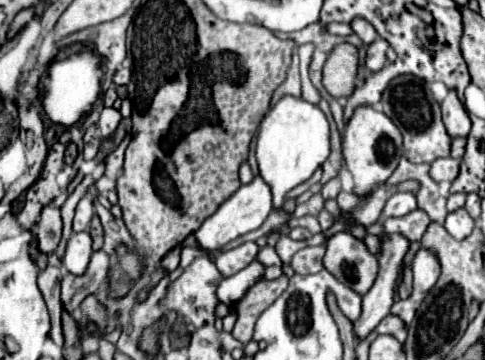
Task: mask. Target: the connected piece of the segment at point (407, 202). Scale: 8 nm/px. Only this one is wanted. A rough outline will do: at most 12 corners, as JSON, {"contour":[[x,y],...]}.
{"contour":[[412,192],[388,198],[382,218],[402,218],[416,210]]}

